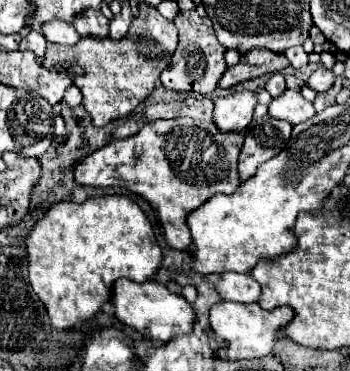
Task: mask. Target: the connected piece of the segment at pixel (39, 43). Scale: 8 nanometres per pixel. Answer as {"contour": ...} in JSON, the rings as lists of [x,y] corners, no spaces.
{"contour":[[[29,30],[29,32],[23,36],[23,40],[21,40],[21,44],[19,44],[19,50],[31,50],[37,58],[43,58],[45,46],[47,46],[45,36],[43,36],[39,30]]]}

